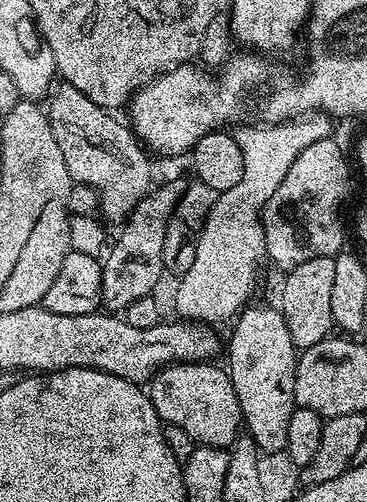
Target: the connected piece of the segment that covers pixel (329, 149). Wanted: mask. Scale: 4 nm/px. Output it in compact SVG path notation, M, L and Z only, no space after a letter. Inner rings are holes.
M333 137L319 140L299 153L261 211L265 254L281 273L294 271L303 261L311 261L311 257L339 255L346 246L341 202L349 191L349 163L344 149L335 140Z

